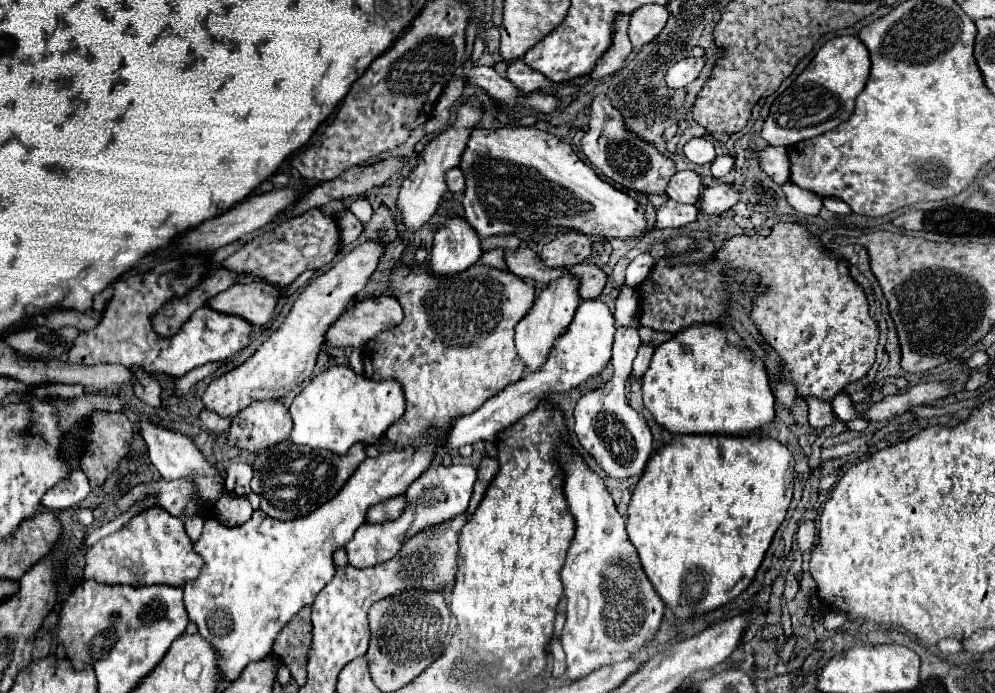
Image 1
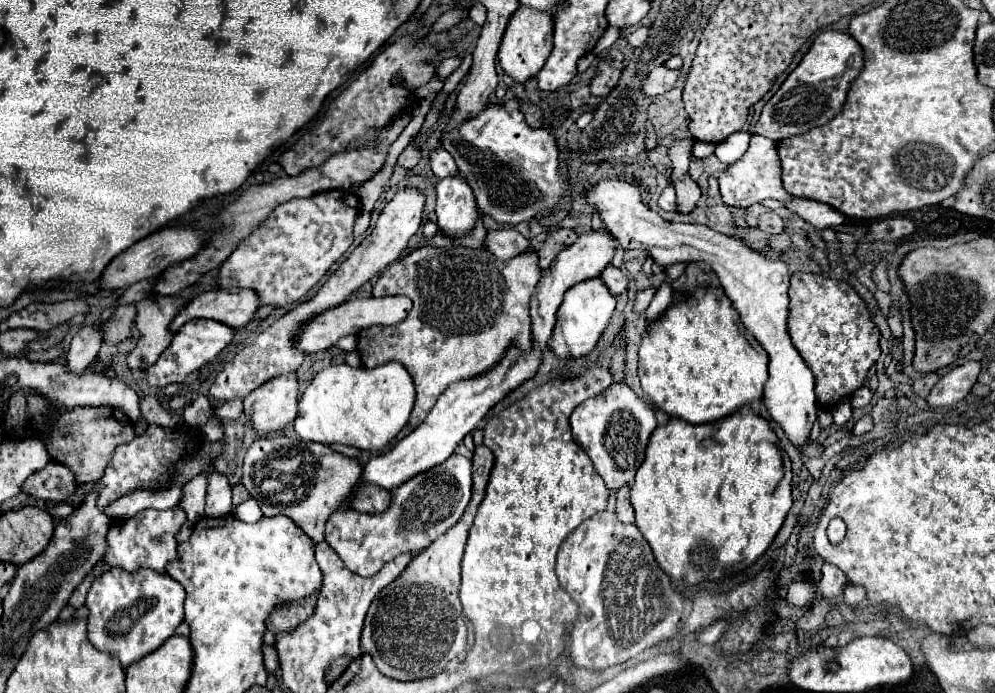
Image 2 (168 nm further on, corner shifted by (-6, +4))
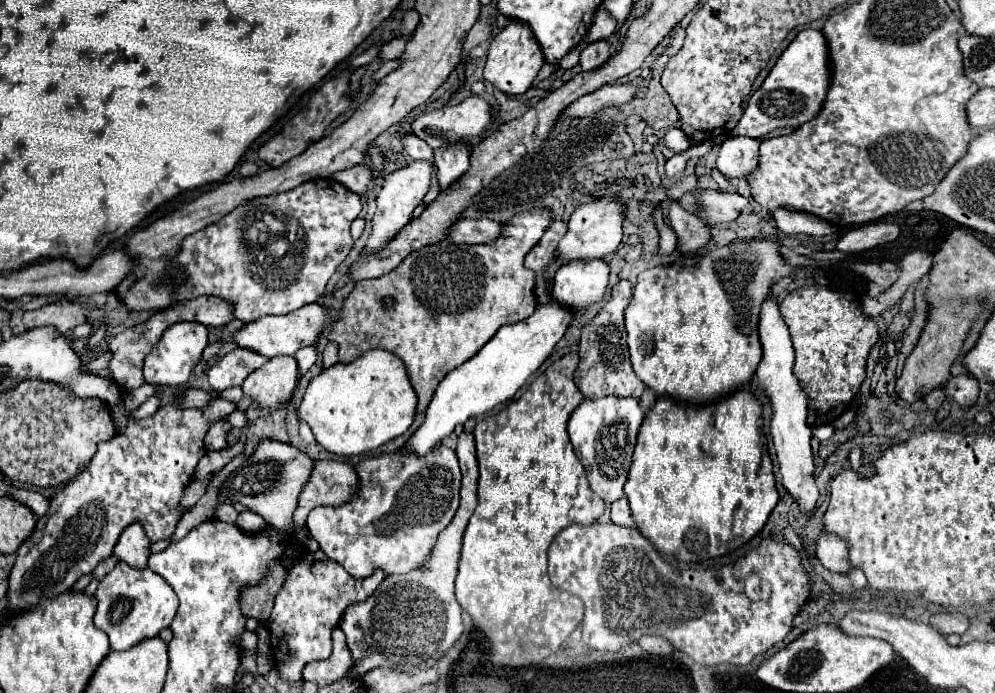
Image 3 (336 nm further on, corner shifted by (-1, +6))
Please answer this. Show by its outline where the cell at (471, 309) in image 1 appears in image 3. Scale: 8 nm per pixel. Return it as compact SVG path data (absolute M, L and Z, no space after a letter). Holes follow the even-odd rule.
M526 210L504 222L500 238L480 246L458 246L448 240L424 246L408 254L400 266L376 280L362 280L344 300L336 320L326 330L326 338L338 344L338 362L352 362L372 348L384 348L404 360L410 382L418 396L418 412L424 412L436 392L440 380L470 360L504 324L526 320L536 310L536 272L524 268L524 256L538 244L546 228L552 224L550 210ZM384 298L392 298L392 306L384 306Z

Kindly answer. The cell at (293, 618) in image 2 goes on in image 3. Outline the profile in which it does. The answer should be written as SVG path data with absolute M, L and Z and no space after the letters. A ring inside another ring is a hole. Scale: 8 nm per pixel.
M272 562L268 566L268 576L264 576L256 586L244 586L244 594L240 596L240 610L244 616L254 620L268 620L274 598L282 588L286 578L286 568L282 562Z

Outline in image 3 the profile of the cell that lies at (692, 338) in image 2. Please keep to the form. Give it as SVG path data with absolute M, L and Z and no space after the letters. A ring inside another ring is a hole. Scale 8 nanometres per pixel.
M776 236L736 240L706 254L694 254L670 266L654 266L638 274L632 300L624 310L624 320L634 372L650 390L658 396L668 394L678 402L706 404L750 384L762 360L762 346L758 340L762 302L778 280L798 270L782 258L778 246Z

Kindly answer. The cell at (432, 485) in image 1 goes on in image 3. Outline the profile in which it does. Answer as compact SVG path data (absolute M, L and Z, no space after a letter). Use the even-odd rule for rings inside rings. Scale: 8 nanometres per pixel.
M444 444L434 446L426 456L416 456L408 450L396 450L390 454L370 456L356 464L358 494L342 506L316 506L306 520L310 536L320 544L320 550L334 562L338 562L350 576L368 578L372 572L382 570L390 574L406 574L408 570L420 568L434 544L438 534L450 524L460 502L460 468L456 452Z

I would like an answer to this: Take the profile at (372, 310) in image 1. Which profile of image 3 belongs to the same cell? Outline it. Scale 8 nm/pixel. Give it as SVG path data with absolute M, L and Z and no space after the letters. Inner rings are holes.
M308 304L302 310L294 310L292 314L258 318L256 322L248 322L238 332L232 334L232 342L236 342L238 348L254 350L266 358L274 358L280 354L292 356L298 348L310 346L318 338L318 334L324 330L326 324L330 324L330 312L320 304Z

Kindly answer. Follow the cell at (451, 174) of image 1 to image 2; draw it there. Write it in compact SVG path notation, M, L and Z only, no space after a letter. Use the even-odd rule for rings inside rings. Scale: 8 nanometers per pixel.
M435 148L431 152L431 168L433 168L437 178L457 176L457 164L455 164L453 156L447 150L443 150L443 148Z

